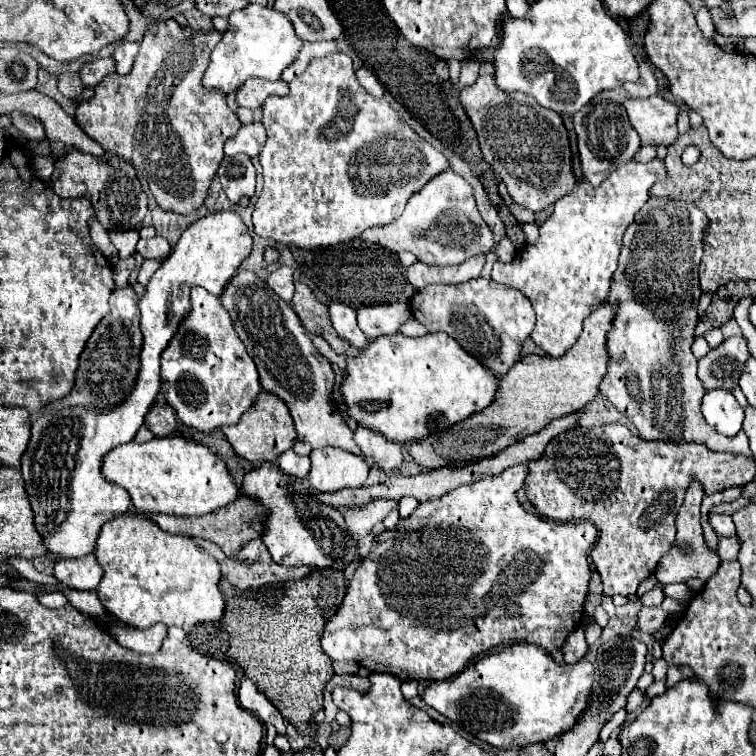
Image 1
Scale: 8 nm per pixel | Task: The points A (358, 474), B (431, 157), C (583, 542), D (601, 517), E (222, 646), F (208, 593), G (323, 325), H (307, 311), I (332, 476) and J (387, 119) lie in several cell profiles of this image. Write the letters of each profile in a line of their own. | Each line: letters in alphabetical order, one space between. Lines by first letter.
A I
B J
C
D
E
F
G H

